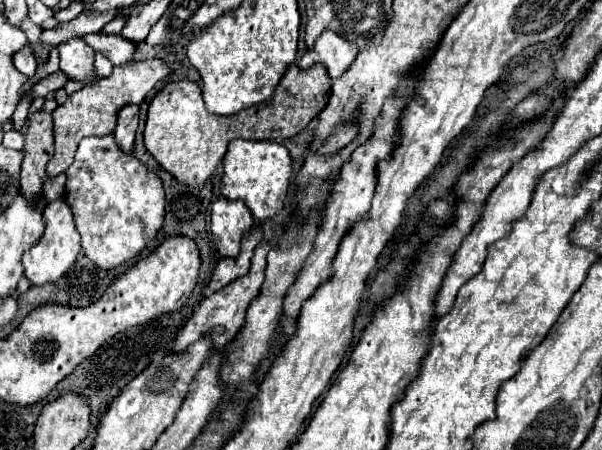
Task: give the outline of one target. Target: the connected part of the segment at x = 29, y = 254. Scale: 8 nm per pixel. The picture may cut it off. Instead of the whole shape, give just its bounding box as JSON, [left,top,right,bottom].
[23,198,81,286]

